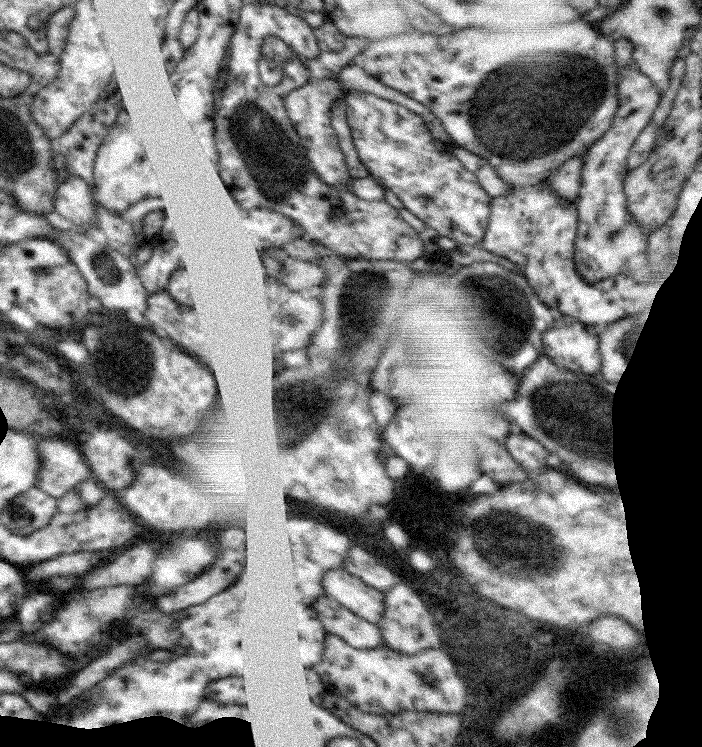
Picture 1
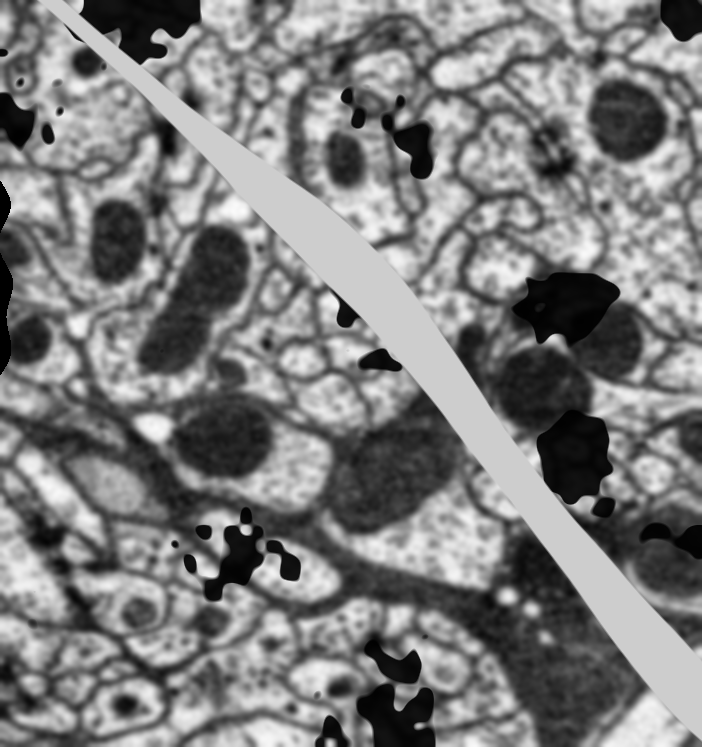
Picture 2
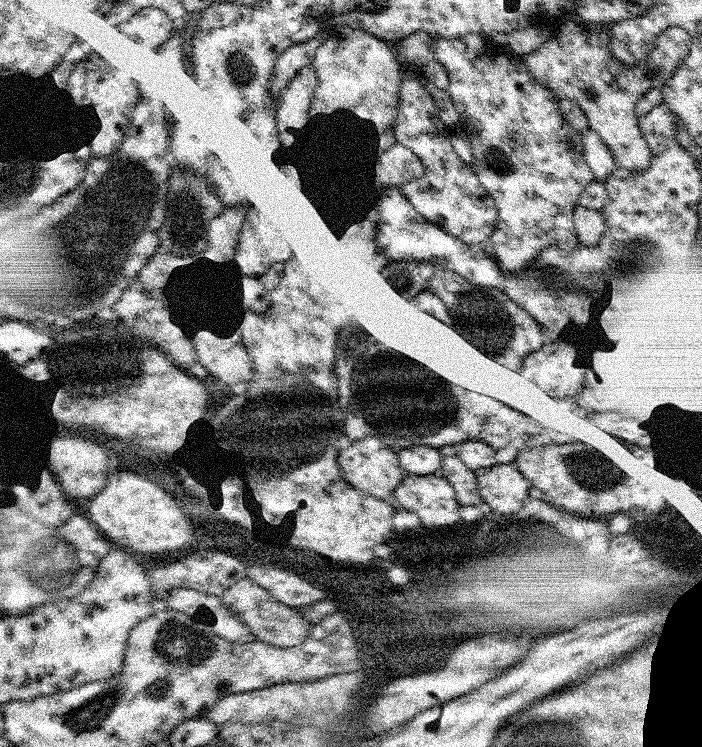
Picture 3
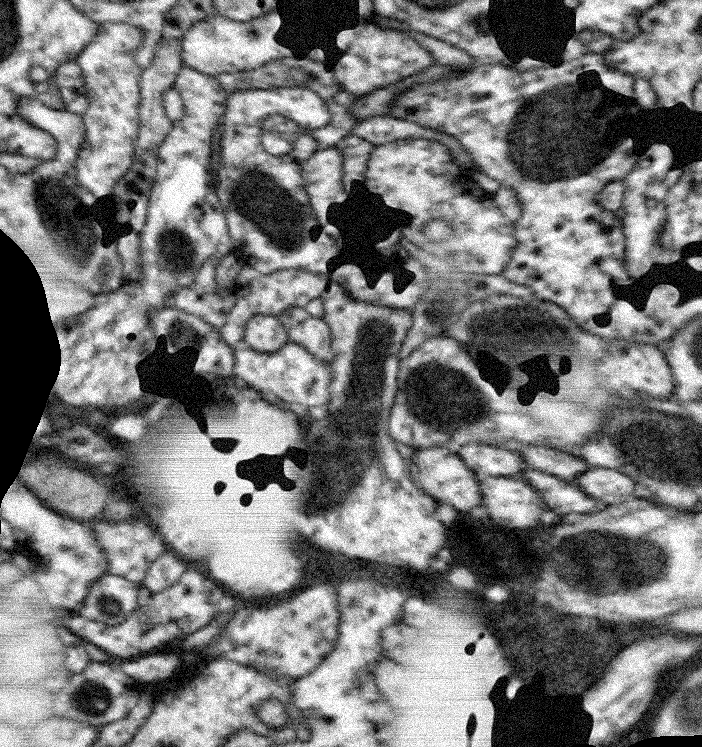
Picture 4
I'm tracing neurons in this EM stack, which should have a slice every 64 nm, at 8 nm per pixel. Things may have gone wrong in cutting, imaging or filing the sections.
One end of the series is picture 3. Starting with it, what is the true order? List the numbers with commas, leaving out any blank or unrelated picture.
3, 2, 4, 1

